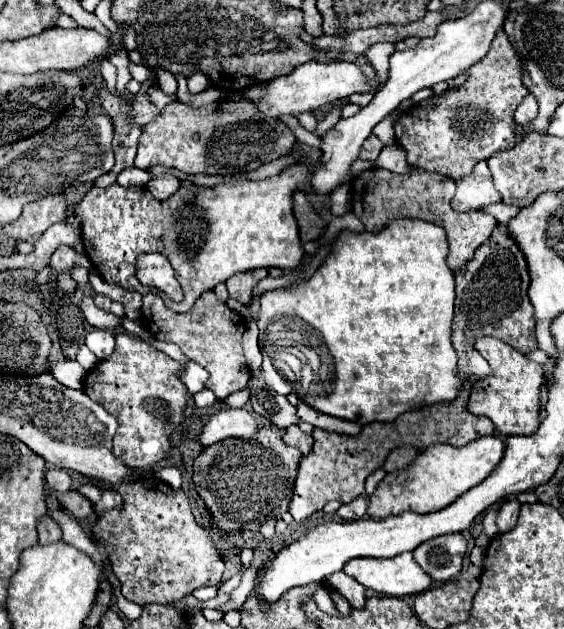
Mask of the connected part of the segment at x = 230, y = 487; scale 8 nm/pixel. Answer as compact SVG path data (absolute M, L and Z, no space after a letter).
M270 424L250 438L226 438L208 448L194 460L194 486L204 498L212 520L226 532L230 530L258 530L266 518L280 518L288 510L298 462L302 458L298 448L282 442L284 430Z

